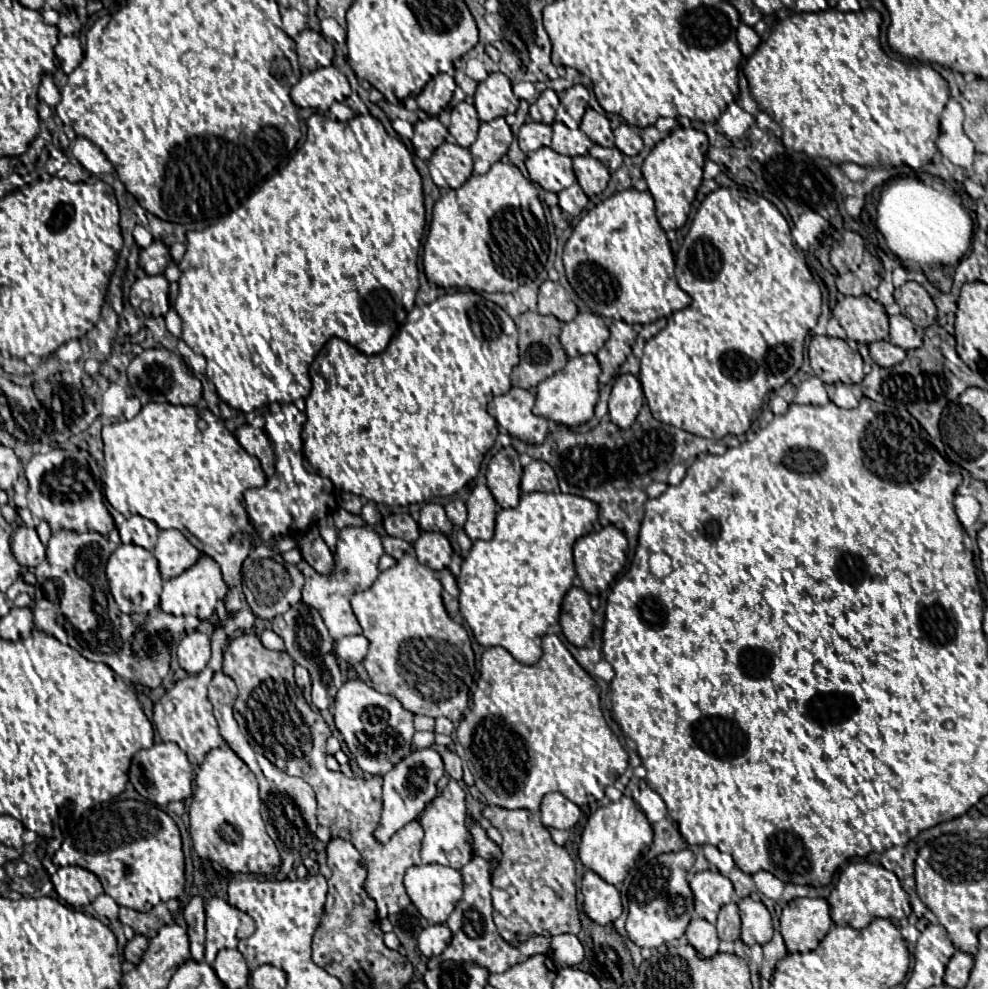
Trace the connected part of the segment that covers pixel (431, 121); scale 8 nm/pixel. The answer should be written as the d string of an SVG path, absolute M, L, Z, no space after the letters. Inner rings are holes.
M438 117L420 119L414 125L414 137L412 137L415 155L428 160L432 151L446 141L446 137L448 137L448 129L438 121Z

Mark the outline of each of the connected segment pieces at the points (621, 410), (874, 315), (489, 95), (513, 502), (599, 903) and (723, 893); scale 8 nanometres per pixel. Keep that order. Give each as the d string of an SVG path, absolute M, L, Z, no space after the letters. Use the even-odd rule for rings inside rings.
M630 373L620 375L614 383L610 399L608 399L612 421L622 429L630 427L634 423L634 419L638 417L642 403L644 403L644 393L642 393L640 381Z
M868 295L842 297L834 307L834 317L856 343L888 339L888 315L884 307Z
M490 73L488 79L478 83L474 93L474 107L480 121L492 121L518 109L518 99L512 93L510 81L504 73Z
M502 447L488 463L486 479L500 507L516 507L520 497L520 477L522 463L514 447Z
M586 871L580 889L584 895L584 911L592 921L608 925L620 917L622 901L614 885L606 883L594 871Z
M698 871L690 875L690 887L694 893L696 913L710 923L716 923L720 907L730 903L734 895L730 879L718 871Z

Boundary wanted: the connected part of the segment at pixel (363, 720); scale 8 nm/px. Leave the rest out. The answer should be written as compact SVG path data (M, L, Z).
M348 679L334 699L334 723L342 733L348 749L356 755L362 771L386 775L410 749L414 735L414 715L392 695L382 695L360 679Z

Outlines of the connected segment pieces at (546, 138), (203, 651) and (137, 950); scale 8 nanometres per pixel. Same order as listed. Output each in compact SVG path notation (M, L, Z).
M528 121L520 127L518 131L518 143L520 143L520 149L530 155L534 153L536 149L540 147L546 147L550 145L552 141L552 127L546 125L546 123L536 123L536 121Z
M194 631L194 633L188 633L178 649L176 649L176 655L178 655L178 663L180 667L194 675L194 673L200 673L204 671L204 667L208 665L210 661L210 637L200 633L200 631Z
M134 935L134 939L130 939L124 947L124 957L136 965L140 961L142 953L146 951L146 947L148 947L148 939L144 935Z

